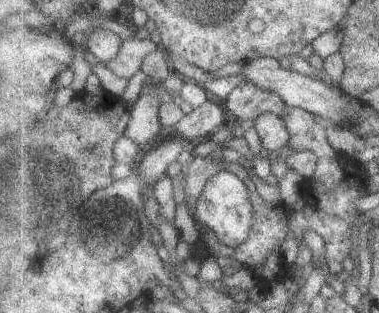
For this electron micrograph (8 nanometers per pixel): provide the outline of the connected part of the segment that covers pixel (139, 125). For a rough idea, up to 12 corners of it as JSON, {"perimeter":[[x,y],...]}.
{"perimeter":[[147,80],[134,101],[125,136],[157,145],[166,133],[161,103]]}

